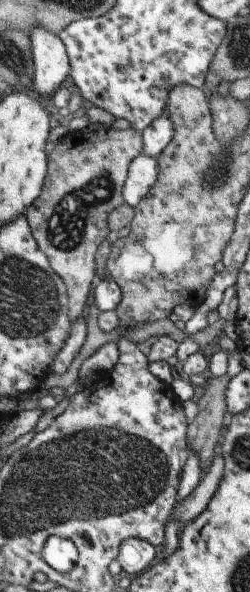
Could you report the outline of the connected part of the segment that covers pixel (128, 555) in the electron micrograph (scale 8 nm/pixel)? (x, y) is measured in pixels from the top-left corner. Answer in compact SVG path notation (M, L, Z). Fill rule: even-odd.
M140 538L126 539L122 543L118 560L127 576L146 570L155 560L155 549L146 540Z

